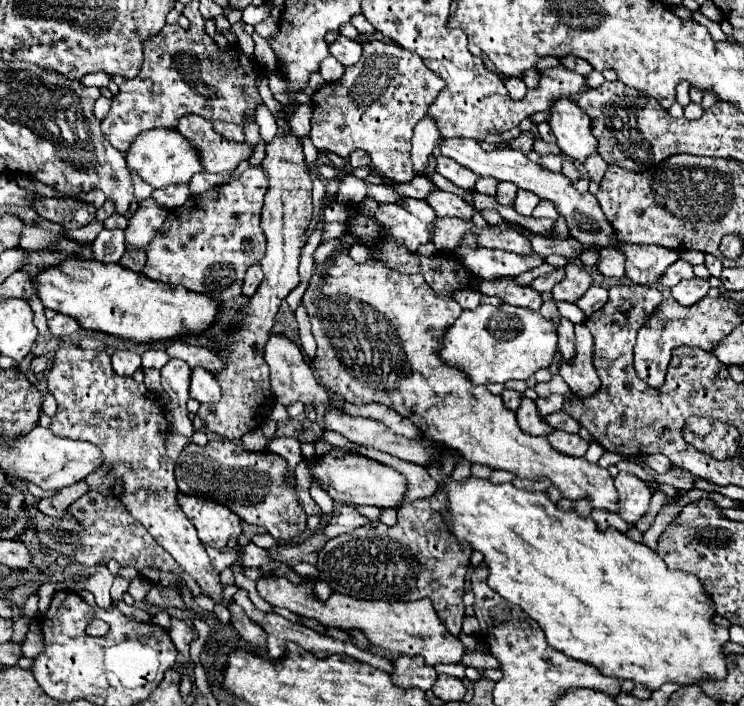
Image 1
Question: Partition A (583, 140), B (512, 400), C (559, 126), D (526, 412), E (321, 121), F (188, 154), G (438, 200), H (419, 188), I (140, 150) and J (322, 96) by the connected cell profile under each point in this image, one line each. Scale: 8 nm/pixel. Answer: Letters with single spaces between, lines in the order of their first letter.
A C
B
D
E J
F I
G
H

